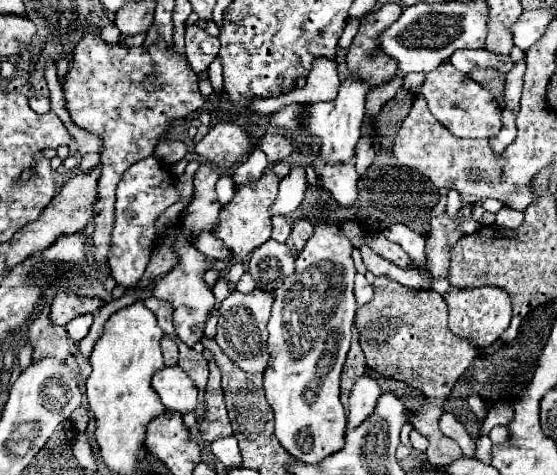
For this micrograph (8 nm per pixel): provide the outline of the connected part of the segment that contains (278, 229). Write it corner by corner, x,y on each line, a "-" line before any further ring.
275,216
272,217
272,235
271,238
275,241
281,241
285,243
287,237
291,233
291,224
286,220
284,216

